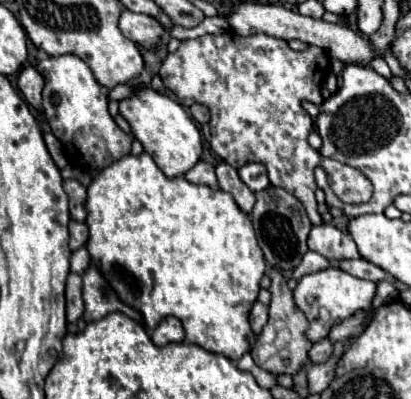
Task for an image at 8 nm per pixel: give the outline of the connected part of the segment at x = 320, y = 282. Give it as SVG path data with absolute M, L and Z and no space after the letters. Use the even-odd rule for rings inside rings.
M329 267L329 269L321 269L317 273L309 273L303 275L293 291L293 299L295 305L301 313L305 313L307 321L309 321L309 329L305 331L305 337L311 343L321 341L321 335L327 337L329 329L343 321L345 317L349 317L351 313L355 313L357 309L365 309L371 305L373 297L375 297L377 285L373 281L365 281L365 279L357 279L345 271L341 271L339 267ZM323 311L329 313L329 319L323 319Z

